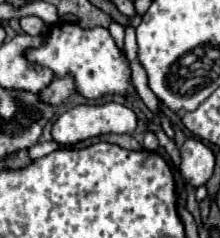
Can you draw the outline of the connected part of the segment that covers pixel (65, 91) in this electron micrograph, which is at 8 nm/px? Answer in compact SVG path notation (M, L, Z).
M64 75L64 79L54 79L40 95L50 105L60 105L64 99L68 99L74 93L76 85L72 83L72 75Z

